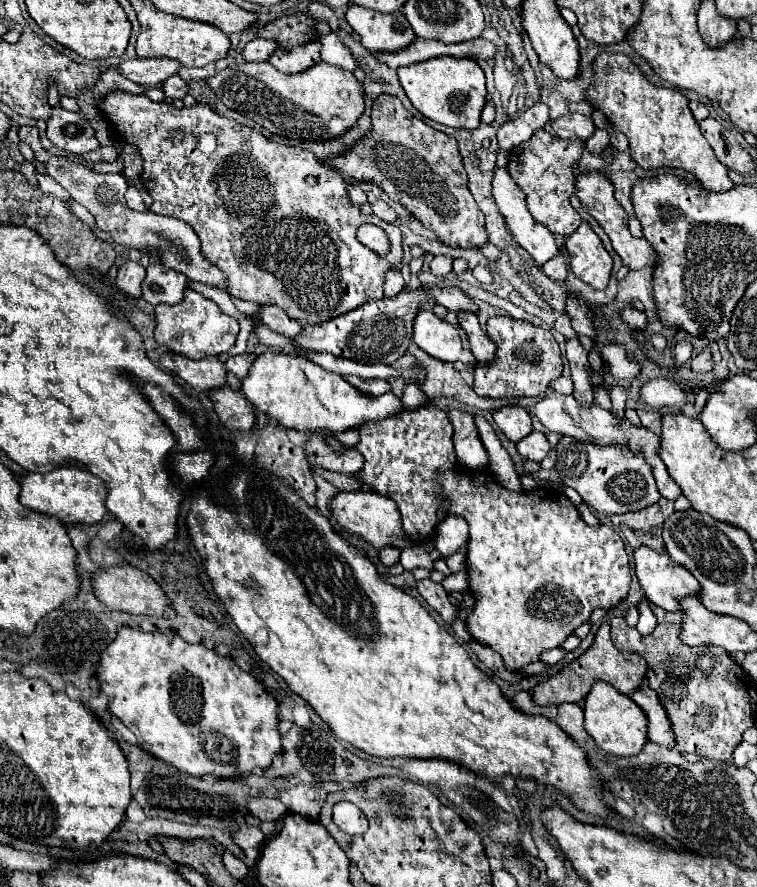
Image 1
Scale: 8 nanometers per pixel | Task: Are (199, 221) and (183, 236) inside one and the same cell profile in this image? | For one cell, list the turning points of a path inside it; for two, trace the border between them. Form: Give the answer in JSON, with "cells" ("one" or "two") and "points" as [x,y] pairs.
{"cells":"two","points":[[149,210],[155,214],[178,218],[193,228],[200,240],[201,254],[213,266],[216,266],[221,272],[225,273],[226,291]]}

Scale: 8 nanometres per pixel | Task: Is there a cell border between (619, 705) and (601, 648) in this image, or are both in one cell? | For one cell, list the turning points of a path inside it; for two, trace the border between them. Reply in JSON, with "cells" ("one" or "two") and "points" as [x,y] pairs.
{"cells":"two","points":[[581,705],[589,695],[593,682],[599,680],[609,683],[619,692],[629,695]]}

